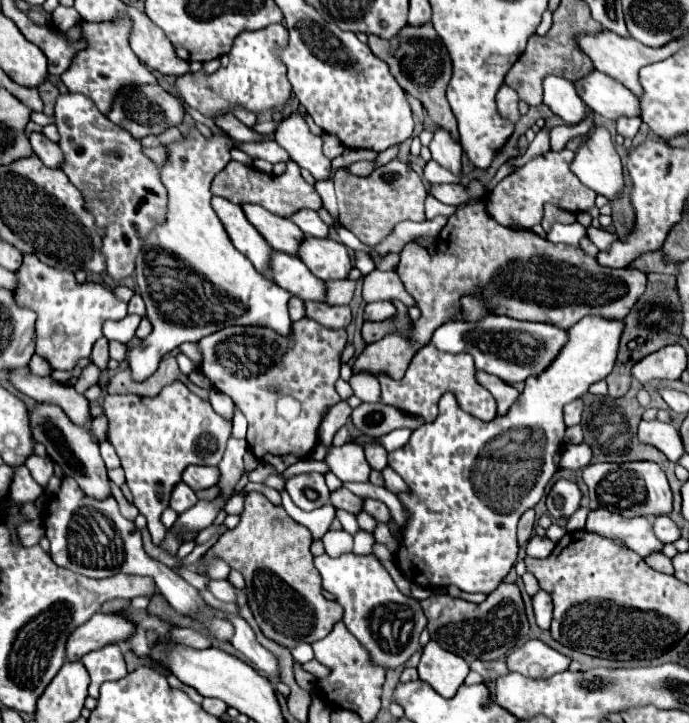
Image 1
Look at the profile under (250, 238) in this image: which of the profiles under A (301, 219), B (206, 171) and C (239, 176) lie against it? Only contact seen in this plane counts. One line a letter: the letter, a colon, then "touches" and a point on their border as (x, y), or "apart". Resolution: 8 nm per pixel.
A: apart
B: touches (230, 240)
C: touches (227, 199)

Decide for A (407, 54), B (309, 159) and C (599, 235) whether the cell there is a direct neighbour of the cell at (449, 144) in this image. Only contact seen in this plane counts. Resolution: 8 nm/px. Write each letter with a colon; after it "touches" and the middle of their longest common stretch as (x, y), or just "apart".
A: touches (447, 130)
B: apart
C: apart

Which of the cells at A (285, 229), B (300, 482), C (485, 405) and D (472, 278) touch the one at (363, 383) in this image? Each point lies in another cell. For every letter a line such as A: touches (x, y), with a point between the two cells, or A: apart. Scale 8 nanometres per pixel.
A: apart
B: apart
C: touches (380, 387)
D: touches (367, 372)

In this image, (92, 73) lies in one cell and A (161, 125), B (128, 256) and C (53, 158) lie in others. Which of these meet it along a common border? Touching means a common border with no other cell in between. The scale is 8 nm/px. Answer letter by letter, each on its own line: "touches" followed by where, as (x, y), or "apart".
A: touches (125, 85)
B: touches (88, 99)
C: apart

